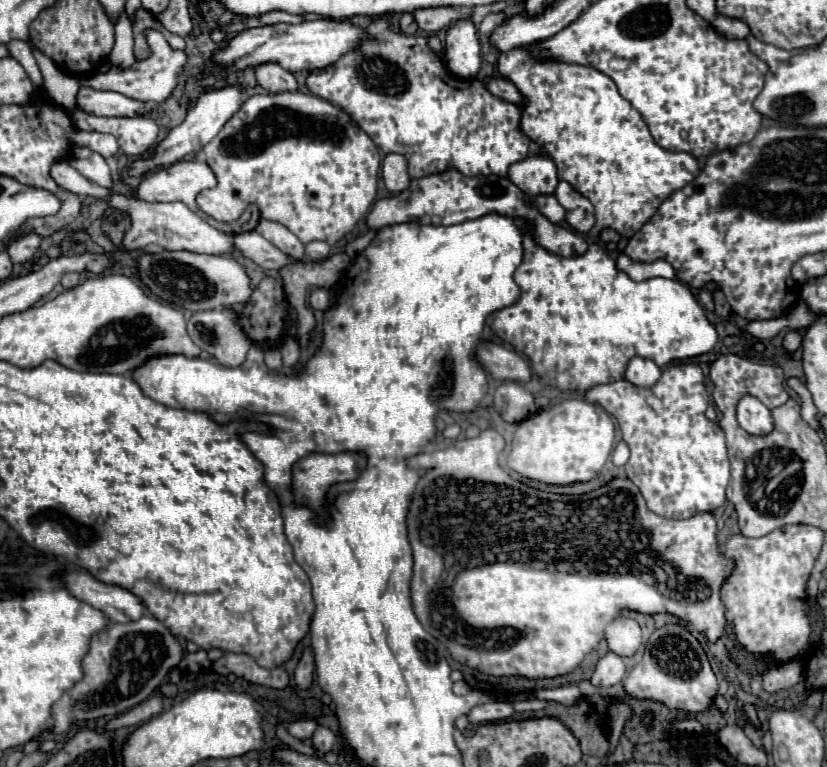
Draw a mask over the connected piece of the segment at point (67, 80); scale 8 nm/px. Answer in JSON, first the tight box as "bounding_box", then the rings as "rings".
{"bounding_box":[34,50,80,112],"rings":[[[34,50],[34,56],[38,60],[38,66],[42,70],[42,76],[44,76],[44,88],[48,92],[48,96],[52,98],[52,102],[60,108],[64,108],[66,112],[72,112],[76,108],[76,96],[78,96],[78,90],[80,90],[80,82],[62,72],[48,56],[44,56],[42,52]]]}

